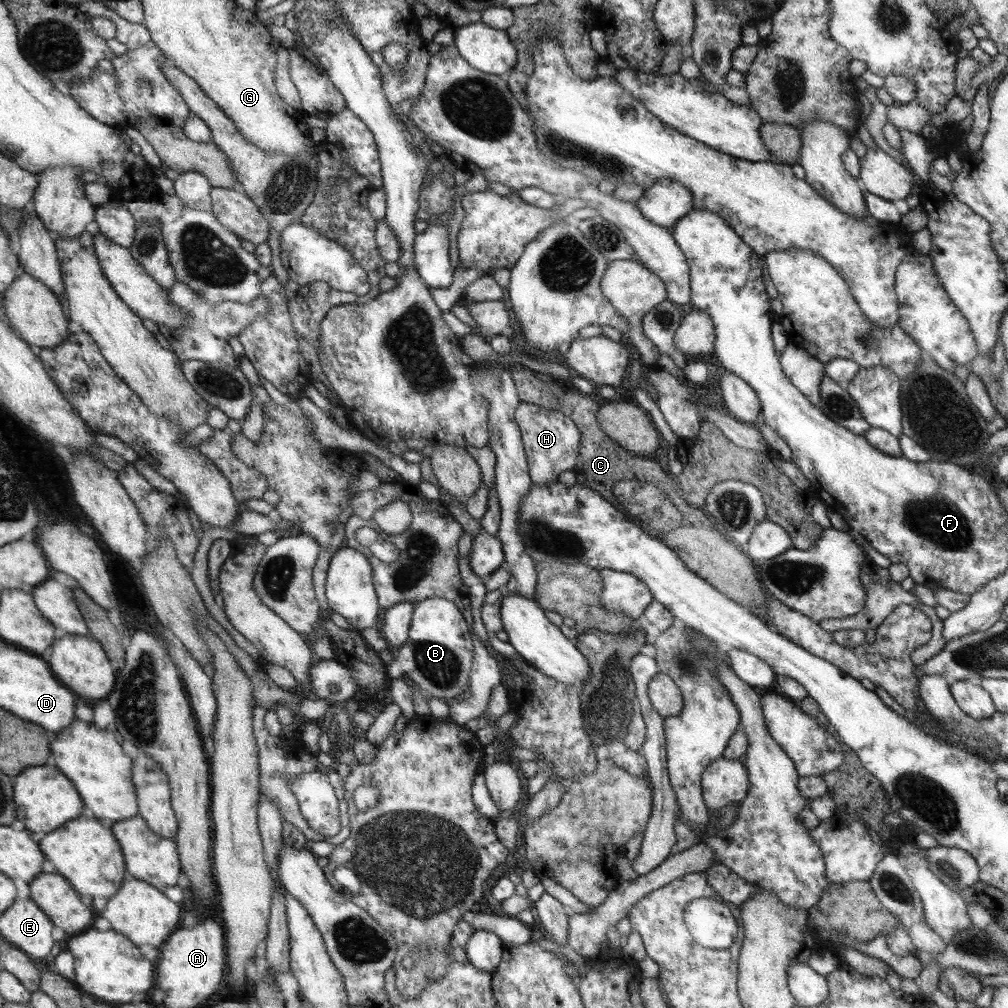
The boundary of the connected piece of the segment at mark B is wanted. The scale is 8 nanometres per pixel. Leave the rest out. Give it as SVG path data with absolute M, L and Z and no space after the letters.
M432 597L415 603L411 618L410 639L398 650L388 665L388 676L402 679L408 675L420 688L428 691L434 698L456 701L469 686L473 666L472 640L468 632L468 622L463 611L455 601Z

